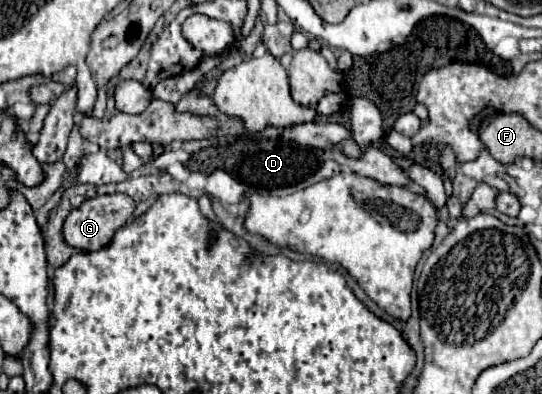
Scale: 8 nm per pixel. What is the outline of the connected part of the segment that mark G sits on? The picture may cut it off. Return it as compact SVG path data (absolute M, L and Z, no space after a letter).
M125 193L97 195L93 199L83 201L77 209L73 209L67 215L67 219L63 223L63 239L69 247L81 249L81 251L99 251L131 219L133 211L135 211L135 201Z

